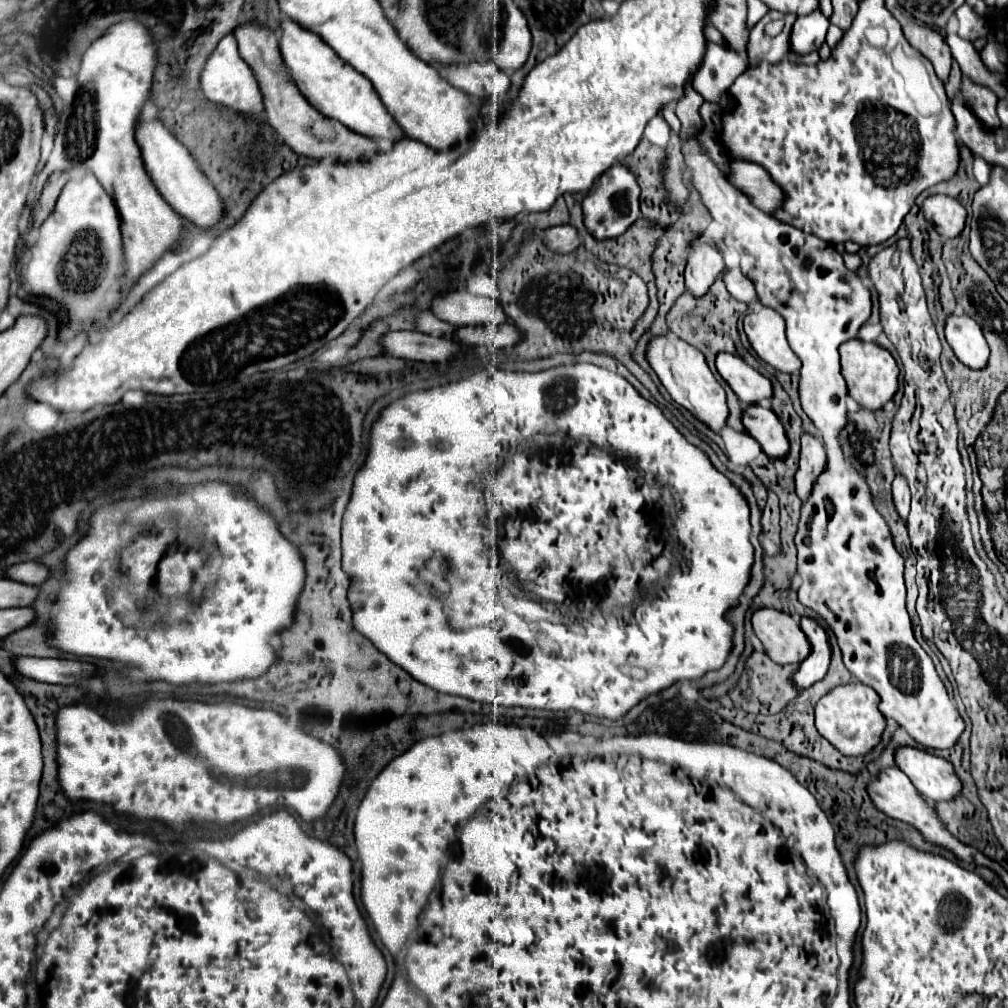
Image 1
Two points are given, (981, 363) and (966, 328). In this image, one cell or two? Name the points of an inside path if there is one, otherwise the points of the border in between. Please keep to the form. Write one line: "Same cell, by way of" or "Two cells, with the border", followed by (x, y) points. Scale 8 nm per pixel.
Same cell, by way of (975, 346)

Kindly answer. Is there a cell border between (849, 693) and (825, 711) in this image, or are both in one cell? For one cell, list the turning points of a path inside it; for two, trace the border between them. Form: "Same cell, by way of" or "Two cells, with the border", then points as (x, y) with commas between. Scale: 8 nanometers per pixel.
Same cell, by way of (832, 705), (827, 712)

